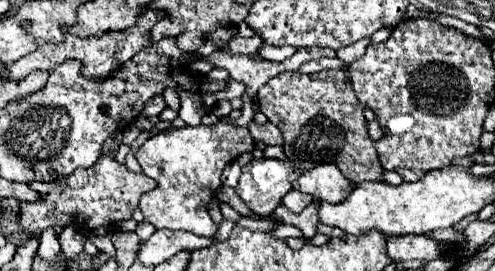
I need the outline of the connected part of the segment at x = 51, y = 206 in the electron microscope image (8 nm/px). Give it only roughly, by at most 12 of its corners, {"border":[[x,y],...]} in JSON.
{"border":[[102,155],[58,183],[30,183],[26,235],[128,221],[156,187]]}

